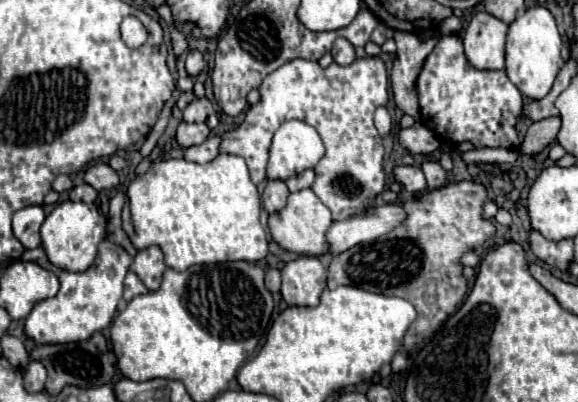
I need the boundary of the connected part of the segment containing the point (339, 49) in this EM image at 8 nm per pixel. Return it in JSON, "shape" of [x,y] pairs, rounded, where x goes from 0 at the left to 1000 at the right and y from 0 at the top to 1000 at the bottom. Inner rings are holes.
{"shape":[[[581,95],[578,119],[574,119],[574,139],[578,139],[578,154],[599,164],[616,149],[616,124],[599,95]]]}

